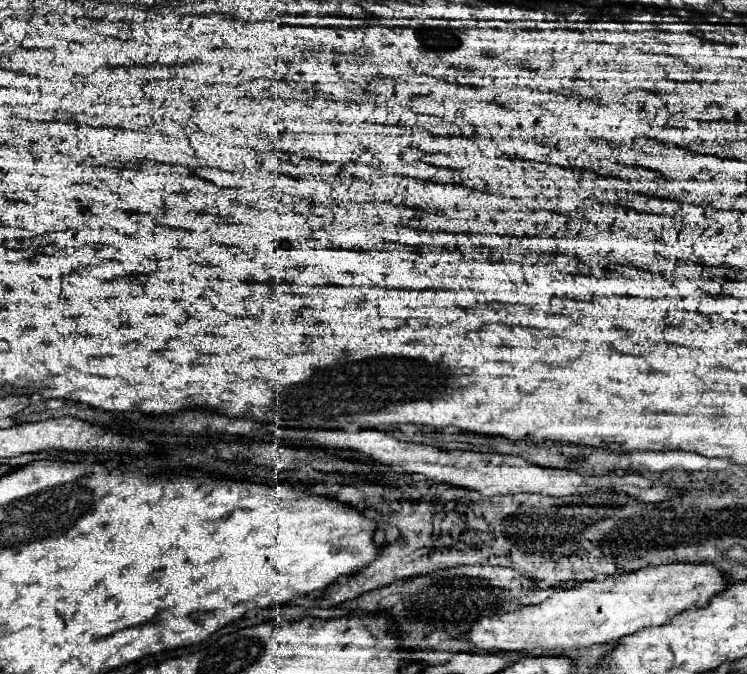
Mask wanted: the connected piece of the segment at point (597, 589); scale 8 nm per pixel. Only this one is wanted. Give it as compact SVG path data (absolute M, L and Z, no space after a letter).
M670 563L644 567L620 577L606 577L604 581L592 579L574 587L554 587L556 591L538 605L478 619L460 639L470 643L472 653L528 653L532 649L566 651L612 643L640 629L668 623L674 615L690 607L704 607L726 585L724 573L714 565Z

